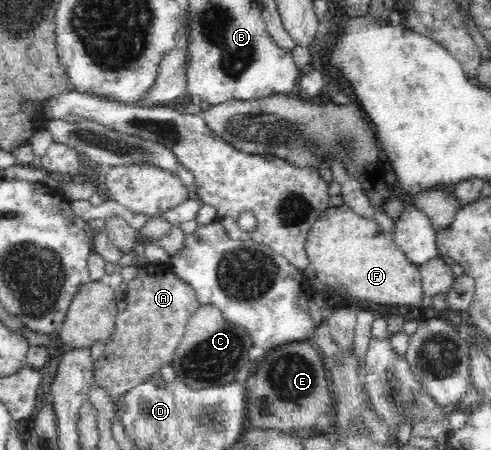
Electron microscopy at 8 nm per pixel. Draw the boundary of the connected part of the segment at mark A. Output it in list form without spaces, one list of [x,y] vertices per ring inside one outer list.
[[[150,263],[142,265],[137,276],[127,283],[124,301],[126,308],[114,317],[114,331],[105,344],[103,356],[93,368],[95,384],[105,388],[107,394],[113,396],[113,402],[122,398],[120,411],[123,398],[133,388],[159,373],[167,362],[172,362],[189,318],[201,305],[192,285],[178,277],[171,266]]]

